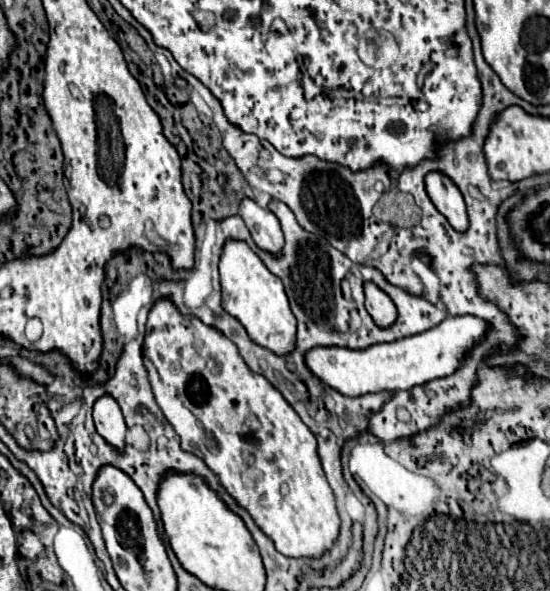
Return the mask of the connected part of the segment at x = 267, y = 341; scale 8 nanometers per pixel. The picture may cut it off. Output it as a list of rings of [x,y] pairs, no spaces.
[[[227,241],[219,261],[221,289],[223,289],[223,309],[235,317],[251,341],[273,351],[275,355],[287,355],[293,351],[293,339],[297,333],[295,315],[291,313],[283,283],[267,271],[261,259],[249,249],[245,241]]]

